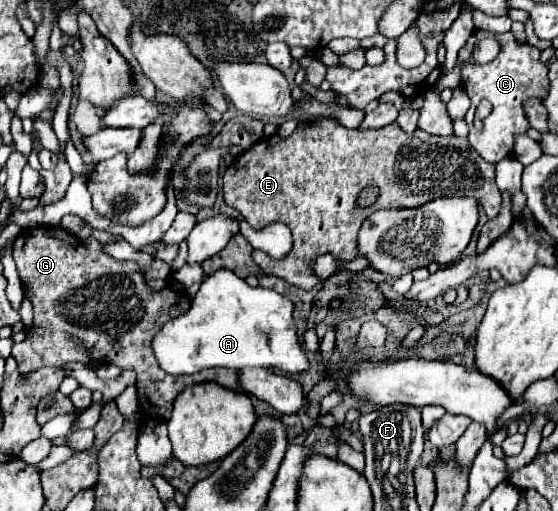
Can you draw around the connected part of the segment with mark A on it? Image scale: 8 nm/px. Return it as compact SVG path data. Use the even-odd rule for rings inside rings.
M220 269L202 279L190 309L162 327L152 349L170 375L190 375L206 367L268 367L294 375L308 369L308 359L298 343L292 309L292 301L274 289L254 289L234 271Z

